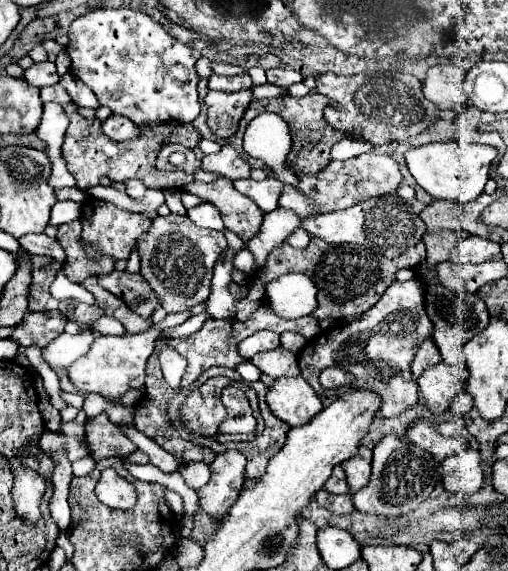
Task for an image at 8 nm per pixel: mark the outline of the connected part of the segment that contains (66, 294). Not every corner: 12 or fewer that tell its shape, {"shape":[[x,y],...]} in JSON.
{"shape":[[59,270],[51,284],[51,294],[57,300],[81,300],[95,304],[93,294],[81,284],[71,282]]}

